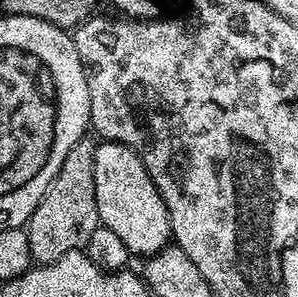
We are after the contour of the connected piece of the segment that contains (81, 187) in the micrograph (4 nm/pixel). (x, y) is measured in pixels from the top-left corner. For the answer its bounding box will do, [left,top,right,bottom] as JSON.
[26,134,101,265]

